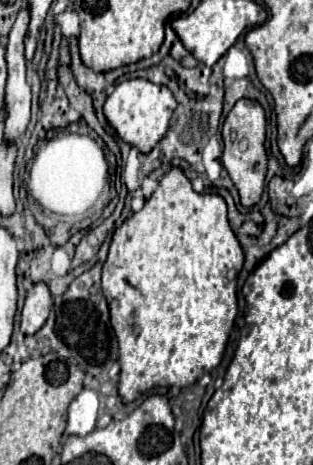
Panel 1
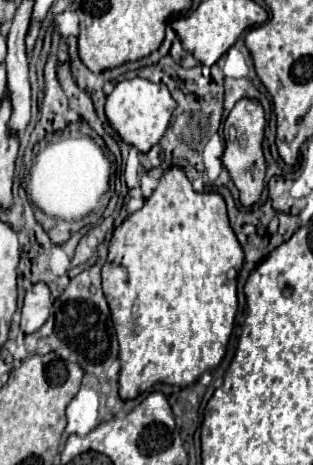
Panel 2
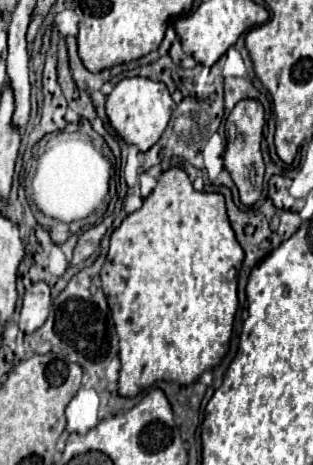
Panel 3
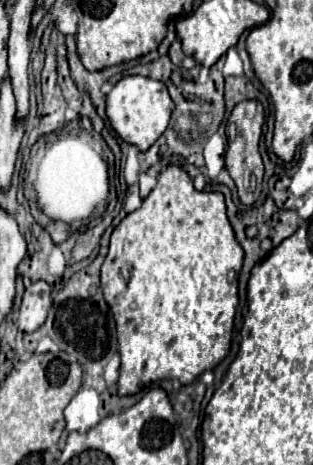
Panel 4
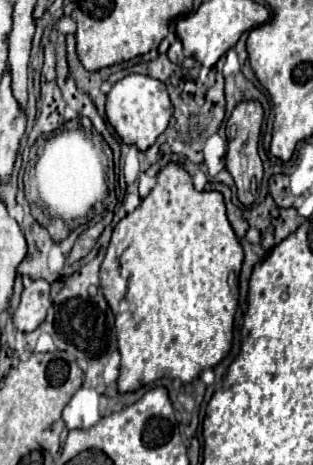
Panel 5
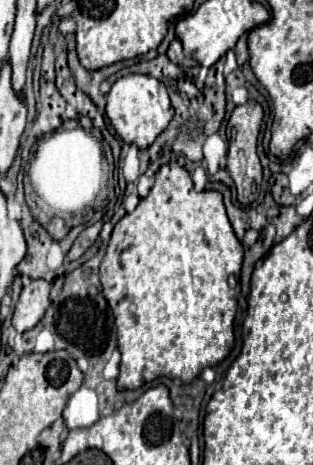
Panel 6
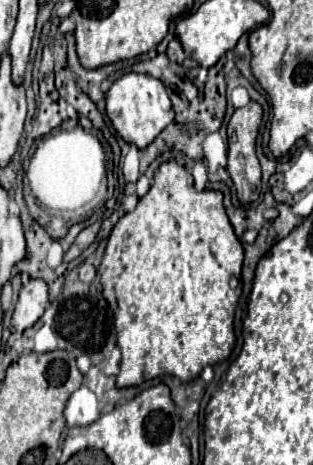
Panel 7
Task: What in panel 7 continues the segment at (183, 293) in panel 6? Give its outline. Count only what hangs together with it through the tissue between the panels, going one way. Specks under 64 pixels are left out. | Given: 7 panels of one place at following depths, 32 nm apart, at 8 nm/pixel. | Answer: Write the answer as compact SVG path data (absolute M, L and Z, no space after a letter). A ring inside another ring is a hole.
M176 160L164 162L154 174L154 184L148 194L112 228L98 268L102 294L114 312L118 348L122 352L120 372L116 376L118 388L142 384L162 374L190 382L204 366L230 356L236 342L234 312L238 306L238 290L230 288L230 278L240 278L242 260L244 248L224 212L222 194L216 190L198 192L192 174L188 174L182 164Z

